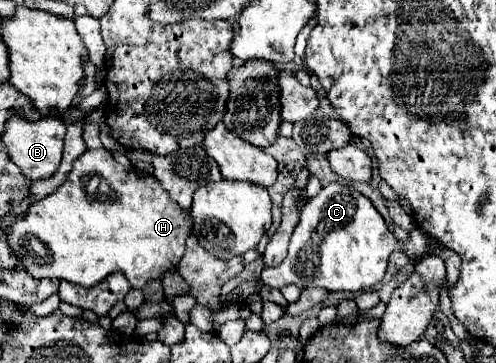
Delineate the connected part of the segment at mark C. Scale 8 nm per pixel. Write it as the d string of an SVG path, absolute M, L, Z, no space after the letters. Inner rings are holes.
M330 183L322 187L322 191L304 205L300 213L300 223L296 225L292 239L290 239L288 257L278 267L266 267L260 277L264 285L272 285L272 287L286 287L294 283L300 289L322 287L330 293L360 291L382 281L386 273L388 257L394 251L394 247L396 247L396 239L390 233L382 215L374 209L374 205L362 193L340 183Z

